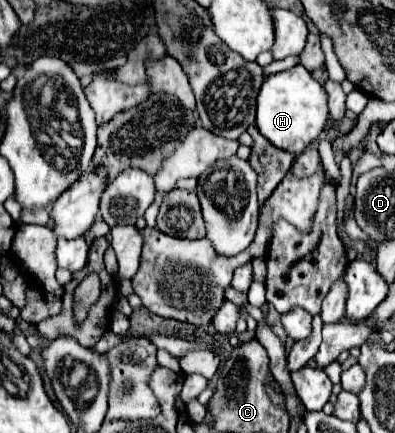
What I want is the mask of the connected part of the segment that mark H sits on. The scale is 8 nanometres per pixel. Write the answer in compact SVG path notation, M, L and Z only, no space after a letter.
M298 64L286 72L270 74L264 78L262 88L258 92L256 126L260 134L270 140L270 144L298 156L310 142L318 138L318 134L324 130L326 120L328 120L326 92L304 66Z

